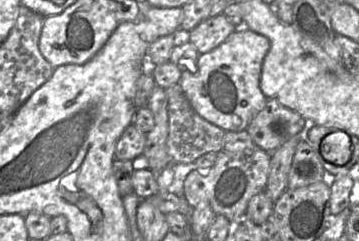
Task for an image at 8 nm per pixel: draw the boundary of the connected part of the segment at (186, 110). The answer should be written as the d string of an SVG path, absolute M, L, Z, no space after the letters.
M176 83L165 89L168 112L167 151L175 163L193 164L206 153L219 153L223 150L225 131L203 119L192 107L182 87Z

